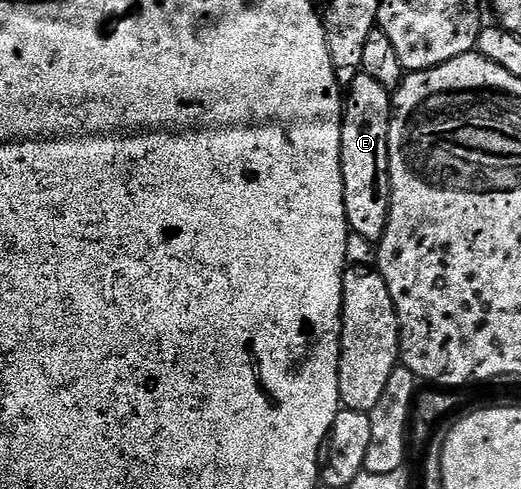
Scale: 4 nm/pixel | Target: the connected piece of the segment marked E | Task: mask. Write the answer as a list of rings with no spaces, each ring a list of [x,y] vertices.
[[[360,72],[354,83],[347,86],[344,102],[344,122],[342,123],[342,187],[346,203],[348,228],[364,241],[379,243],[388,226],[388,212],[392,206],[392,188],[390,187],[390,123],[392,122],[393,94],[374,75]]]

